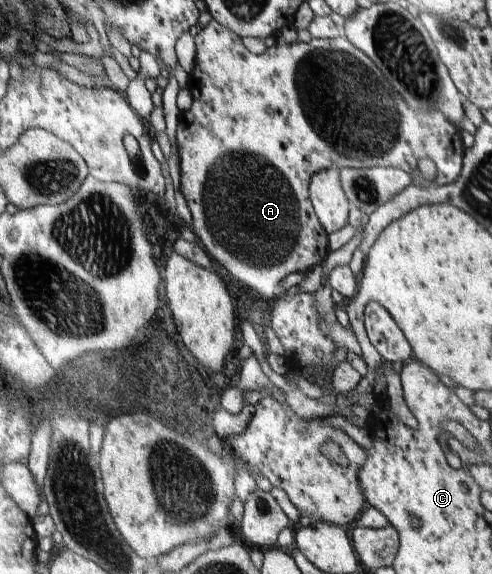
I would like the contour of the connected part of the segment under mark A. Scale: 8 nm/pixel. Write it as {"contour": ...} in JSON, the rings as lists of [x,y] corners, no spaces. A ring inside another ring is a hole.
{"contour":[[[213,19],[203,26],[195,36],[197,61],[193,71],[188,74],[187,88],[193,97],[193,105],[180,116],[178,125],[178,145],[180,146],[181,193],[192,214],[193,231],[201,243],[218,263],[223,265],[235,279],[243,285],[260,293],[262,297],[274,301],[281,294],[283,279],[294,271],[307,273],[312,267],[323,264],[331,253],[329,250],[329,233],[320,222],[310,197],[312,177],[325,168],[372,168],[375,166],[393,166],[405,173],[417,173],[417,161],[430,159],[435,165],[435,182],[448,184],[460,175],[463,165],[464,150],[460,130],[450,122],[438,109],[429,108],[427,112],[412,110],[407,102],[397,95],[397,91],[384,73],[371,61],[371,58],[343,33],[338,38],[312,38],[310,42],[294,44],[276,43],[266,48],[260,55],[251,53],[241,36],[230,27],[221,25]]]}

